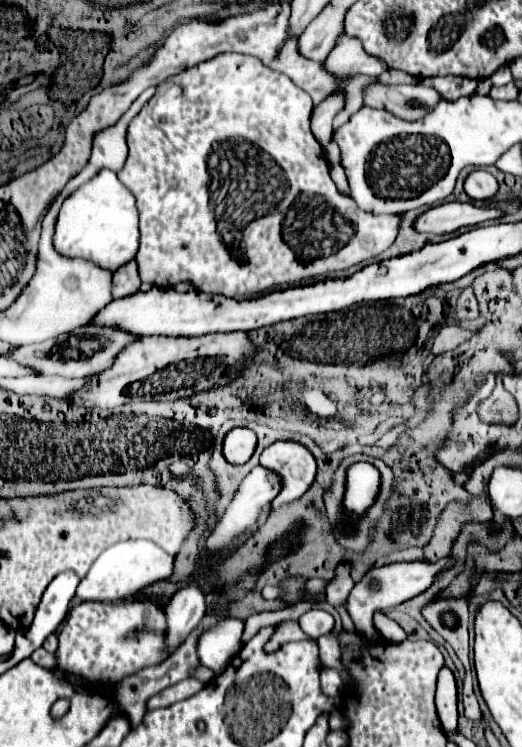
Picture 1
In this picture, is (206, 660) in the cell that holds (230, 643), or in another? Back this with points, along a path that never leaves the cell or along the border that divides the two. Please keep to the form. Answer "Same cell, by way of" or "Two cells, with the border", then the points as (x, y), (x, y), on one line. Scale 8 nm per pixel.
Same cell, by way of (216, 646)

